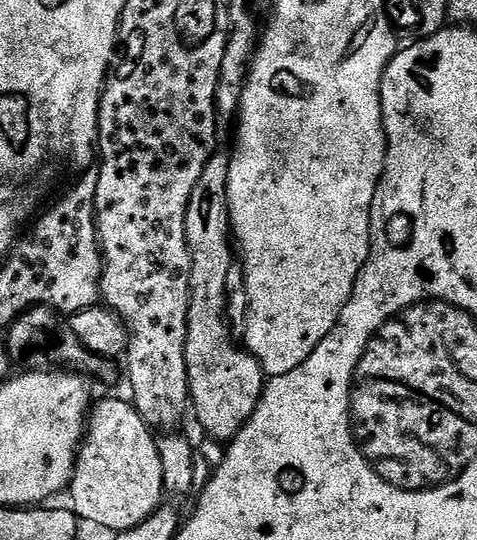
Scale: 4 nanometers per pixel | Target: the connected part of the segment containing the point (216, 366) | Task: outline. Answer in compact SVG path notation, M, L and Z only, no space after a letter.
M212 154L197 185L193 185L193 197L189 197L189 209L185 217L185 237L191 258L191 296L189 296L189 313L187 314L187 340L185 341L185 365L187 366L187 389L193 415L215 439L230 441L237 432L247 424L249 417L259 404L263 395L265 376L263 366L251 356L250 351L235 344L233 334L227 321L227 278L233 266L233 228L231 214L227 211L227 178L229 177L229 159L226 154Z

